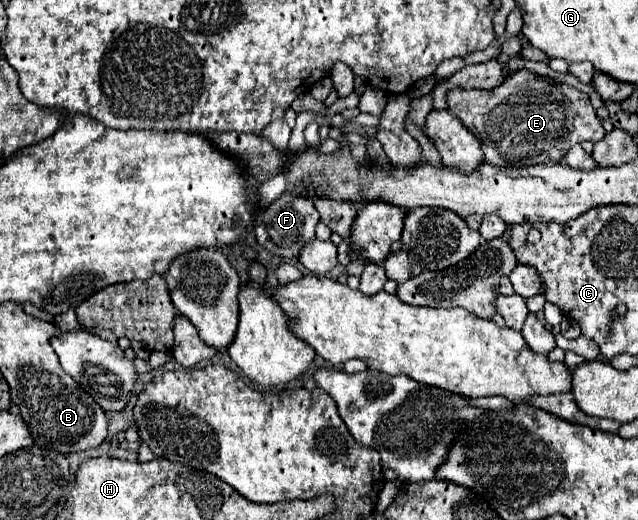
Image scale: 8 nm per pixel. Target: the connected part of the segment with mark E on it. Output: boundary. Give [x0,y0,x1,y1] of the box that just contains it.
[447,70,605,166]

